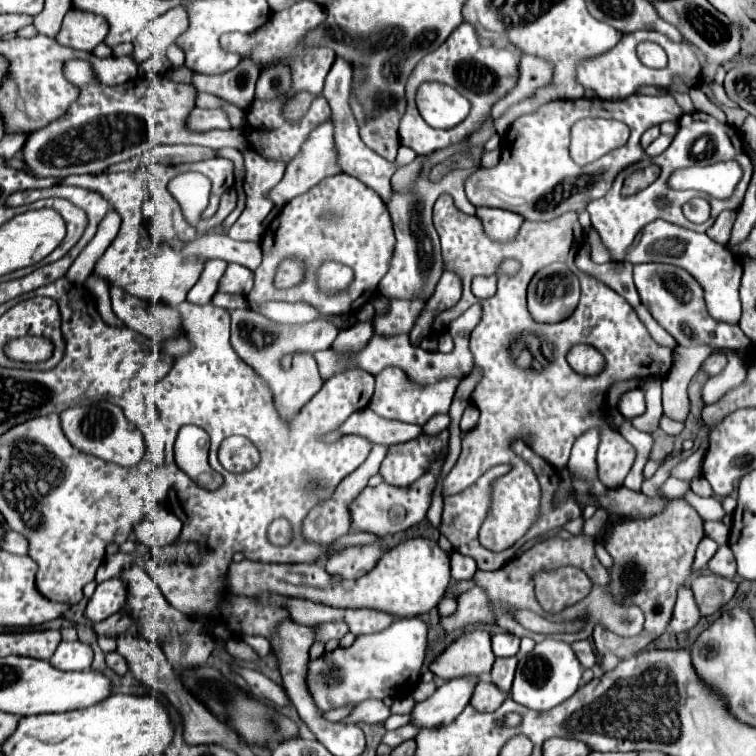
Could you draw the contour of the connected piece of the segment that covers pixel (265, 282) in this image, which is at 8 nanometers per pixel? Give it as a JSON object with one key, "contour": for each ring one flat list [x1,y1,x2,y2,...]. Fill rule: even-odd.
{"contour":[[345,173,323,179,317,189,309,189,307,193,291,199,266,229,262,242,262,263,255,271,255,291,247,295,249,301,307,301,323,313,333,313,333,305,341,299,339,295,323,295,315,289,315,269,319,263,333,259,349,265,355,271,355,279,347,291,343,291,343,315,355,313,363,307,371,295,377,291,383,273,387,273,391,265,391,253,395,247,395,233,389,219,389,211,385,209,381,197,363,185,359,179],[335,209,335,217,327,221,325,213],[285,259,297,259,305,265,305,279,293,289,275,289,275,269]]}

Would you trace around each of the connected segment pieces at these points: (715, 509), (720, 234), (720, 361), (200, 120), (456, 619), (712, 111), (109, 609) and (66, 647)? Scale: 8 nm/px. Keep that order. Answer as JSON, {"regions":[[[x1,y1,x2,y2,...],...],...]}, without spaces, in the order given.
{"regions":[[[689,490,683,495,683,498,692,506,697,509,700,517,705,521,719,521,723,519,725,511,721,507,721,501,717,497,700,497,697,496,692,490]],[[723,211,717,219,715,219,715,223,713,223,713,227,707,231,707,235,715,241,715,243,719,243,719,245,727,245,729,243,729,239,731,239,731,229,733,229,733,223,735,223,735,211]],[[713,355,713,357,709,357,705,363,703,363,703,371,707,373,707,375,717,375,721,369,723,369,723,365,725,365,725,359,719,355]],[[199,107,191,111,187,125,193,131,211,131,211,129,229,129,231,127,229,117,223,109,199,109]],[[473,587,469,591,465,591,459,597,459,605,457,605,455,615,441,619,441,625,447,633,463,627,467,623,495,623,495,619,491,615,491,605,489,605,483,589]],[[695,87,691,88,689,95,697,111,704,112,712,117,715,117,722,123,727,123,725,113,713,104,700,89]],[[113,577,109,581,99,583,93,597,89,599,87,609,85,609,87,619,97,623,97,621,103,621,109,615,117,613,125,605,127,593,129,593,127,583,121,577]],[[61,641,51,657,51,665,63,671,89,669,93,661,93,649,81,641]]]}

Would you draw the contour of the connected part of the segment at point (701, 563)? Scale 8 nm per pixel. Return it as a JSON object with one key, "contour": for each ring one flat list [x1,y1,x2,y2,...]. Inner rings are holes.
{"contour":[[703,537,703,539,701,539,701,543,699,543,699,547,697,547,697,553,695,553,693,571,703,569,703,567,709,563,709,559,715,555,715,551,717,551,717,543,715,543,715,541,711,541,709,537]]}

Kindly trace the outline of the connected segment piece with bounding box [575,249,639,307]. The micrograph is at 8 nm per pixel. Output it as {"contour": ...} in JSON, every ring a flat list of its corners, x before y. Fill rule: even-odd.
{"contour":[[581,249,577,253,575,261,577,261,577,267,583,273,587,273,587,275,599,279,601,283,605,283,607,287,619,291,627,299,627,303,631,307,639,305,639,295,637,295,635,287,633,287,633,279,631,279,631,263,605,263,605,265,597,265,597,263,591,261,591,257,587,255,585,249]]}

